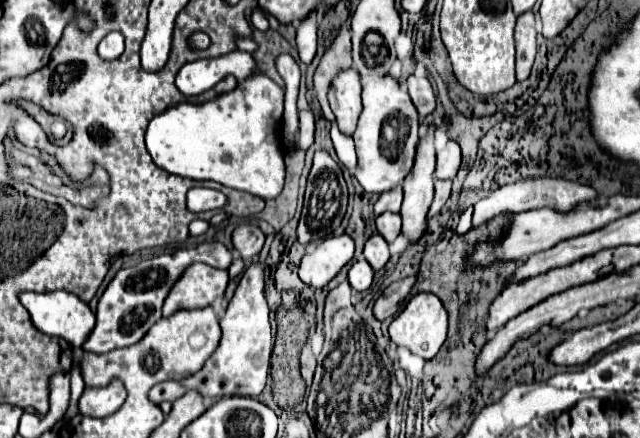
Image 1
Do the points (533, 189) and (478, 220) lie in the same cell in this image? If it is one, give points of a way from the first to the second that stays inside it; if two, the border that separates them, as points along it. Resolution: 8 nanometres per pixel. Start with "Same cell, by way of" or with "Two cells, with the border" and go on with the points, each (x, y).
Same cell, by way of (505, 200)

